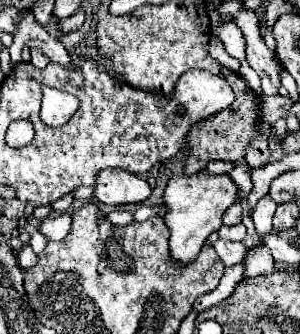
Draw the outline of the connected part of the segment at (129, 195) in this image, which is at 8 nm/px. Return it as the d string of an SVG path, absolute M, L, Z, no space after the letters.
M102 169L96 177L94 199L106 205L128 205L148 199L152 193L150 185L124 169Z

